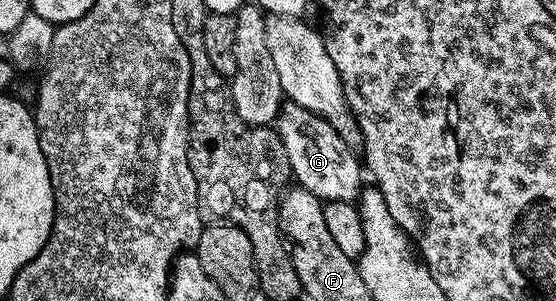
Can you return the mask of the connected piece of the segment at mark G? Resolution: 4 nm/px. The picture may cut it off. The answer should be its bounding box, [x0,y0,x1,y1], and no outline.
[273,103,365,203]

